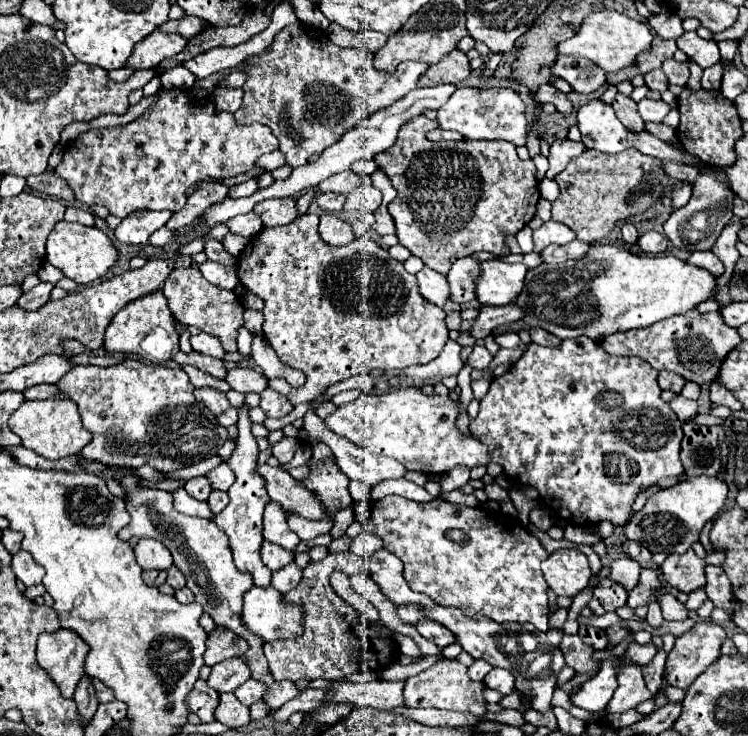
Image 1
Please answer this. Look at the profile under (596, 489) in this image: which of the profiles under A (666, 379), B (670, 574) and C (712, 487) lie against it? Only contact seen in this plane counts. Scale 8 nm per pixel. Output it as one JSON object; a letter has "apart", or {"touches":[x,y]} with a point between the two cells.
{"A":{"touches":[657,381]},"B":"apart","C":{"touches":[628,520]}}

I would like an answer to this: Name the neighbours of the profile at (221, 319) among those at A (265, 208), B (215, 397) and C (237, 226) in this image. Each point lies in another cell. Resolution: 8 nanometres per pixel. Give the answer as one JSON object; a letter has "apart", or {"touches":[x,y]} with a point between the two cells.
{"A":"apart","B":"apart","C":"apart"}

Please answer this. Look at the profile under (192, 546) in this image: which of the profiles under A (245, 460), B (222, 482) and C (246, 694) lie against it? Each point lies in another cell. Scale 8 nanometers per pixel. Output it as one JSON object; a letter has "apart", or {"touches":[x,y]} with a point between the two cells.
{"A":{"touches":[232,552]},"B":"apart","C":{"touches":[262,682]}}

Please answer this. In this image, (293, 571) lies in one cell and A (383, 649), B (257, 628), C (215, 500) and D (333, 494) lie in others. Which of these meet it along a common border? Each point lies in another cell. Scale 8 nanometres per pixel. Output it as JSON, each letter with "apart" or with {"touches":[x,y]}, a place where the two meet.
{"A":{"touches":[298,583]},"B":{"touches":[277,590]},"C":"apart","D":"apart"}

